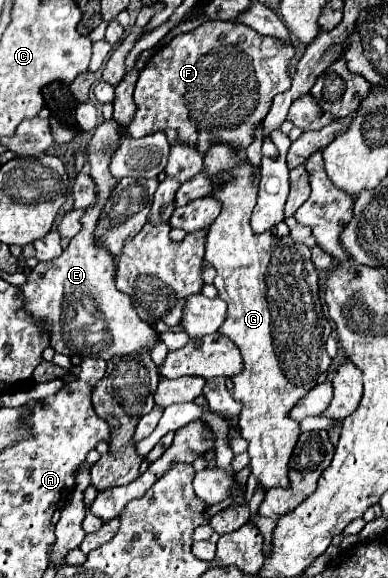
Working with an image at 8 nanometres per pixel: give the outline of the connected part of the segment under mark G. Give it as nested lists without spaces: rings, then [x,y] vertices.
[[[213,143],[205,155],[205,173],[217,177],[227,173],[229,179],[213,187],[211,197],[215,197],[223,209],[219,217],[209,225],[205,239],[205,261],[211,263],[217,271],[213,285],[217,289],[217,297],[227,303],[227,319],[219,327],[219,333],[235,343],[243,357],[241,373],[233,375],[233,399],[243,405],[239,413],[239,429],[241,437],[249,441],[249,457],[251,457],[251,473],[257,477],[259,485],[265,489],[271,487],[289,487],[287,479],[287,463],[293,453],[293,447],[299,439],[299,423],[289,419],[291,407],[317,385],[317,379],[329,369],[331,359],[325,351],[325,341],[331,333],[331,323],[323,317],[321,301],[319,301],[319,275],[311,261],[311,251],[303,243],[287,237],[277,237],[271,231],[253,233],[249,225],[249,217],[253,213],[257,201],[257,185],[259,185],[259,169],[251,167],[237,149],[225,143]]]

